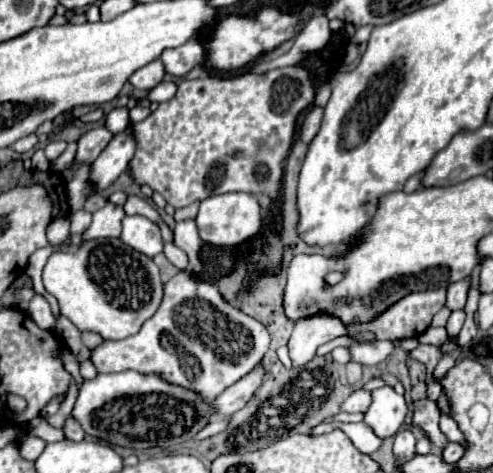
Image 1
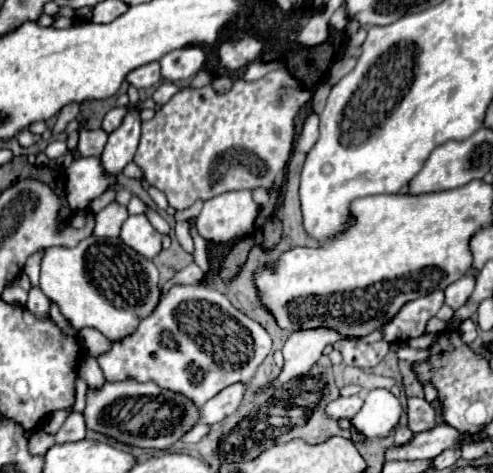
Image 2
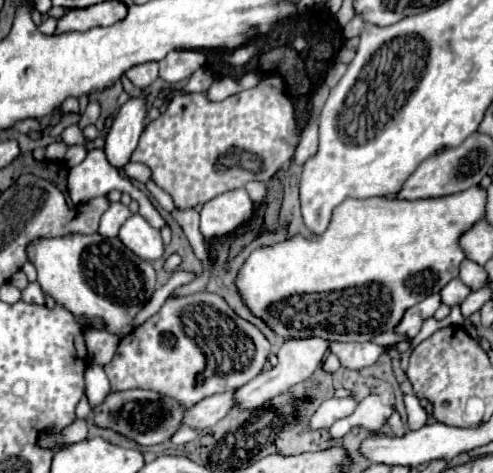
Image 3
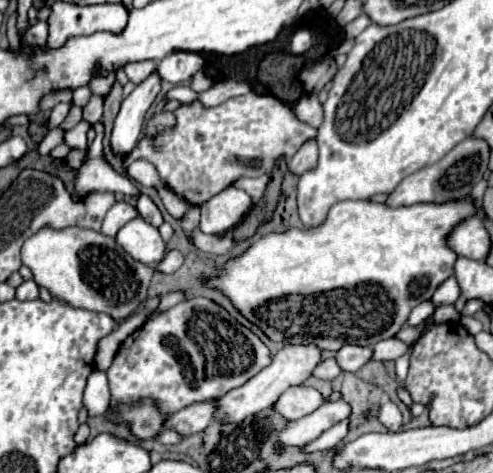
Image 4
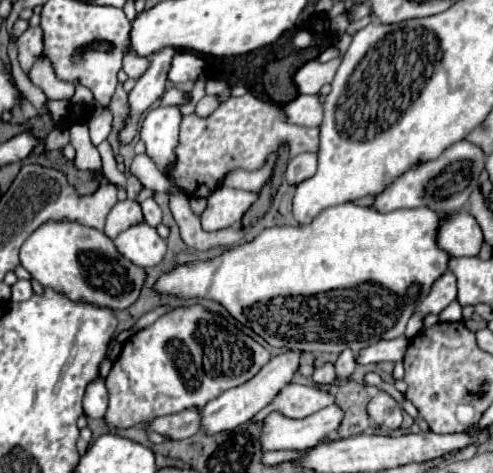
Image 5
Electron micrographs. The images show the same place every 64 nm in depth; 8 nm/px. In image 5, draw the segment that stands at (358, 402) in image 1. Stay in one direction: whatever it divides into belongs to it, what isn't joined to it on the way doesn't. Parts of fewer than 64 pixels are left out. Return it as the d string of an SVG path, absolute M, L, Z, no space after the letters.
M338 404L326 406L302 420L286 418L278 412L272 412L264 420L262 448L264 450L300 450L316 446L322 438L332 434L344 418L344 410Z

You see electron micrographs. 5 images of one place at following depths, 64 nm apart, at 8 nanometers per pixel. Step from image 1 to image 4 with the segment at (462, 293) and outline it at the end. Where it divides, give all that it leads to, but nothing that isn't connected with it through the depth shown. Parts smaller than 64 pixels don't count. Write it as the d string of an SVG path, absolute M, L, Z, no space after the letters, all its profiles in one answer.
M450 276L450 278L448 278L446 282L442 282L440 288L434 292L432 302L434 302L436 306L440 306L440 304L454 304L458 298L460 298L460 286L458 286L456 278Z

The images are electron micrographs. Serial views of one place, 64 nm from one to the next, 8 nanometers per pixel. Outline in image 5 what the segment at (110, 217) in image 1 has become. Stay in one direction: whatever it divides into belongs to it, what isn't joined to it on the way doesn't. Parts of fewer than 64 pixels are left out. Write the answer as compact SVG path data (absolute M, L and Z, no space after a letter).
M124 200L124 202L118 202L108 218L106 218L106 226L104 226L104 234L110 236L110 238L116 238L122 230L126 230L128 226L132 224L138 224L142 222L142 210L140 210L140 204L136 200Z

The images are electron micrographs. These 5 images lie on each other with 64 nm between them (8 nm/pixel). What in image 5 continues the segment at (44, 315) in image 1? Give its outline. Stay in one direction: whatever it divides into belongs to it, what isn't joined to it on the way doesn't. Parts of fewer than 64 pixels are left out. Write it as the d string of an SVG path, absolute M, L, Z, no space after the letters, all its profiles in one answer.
M18 280L18 282L12 286L12 302L30 300L32 296L34 296L34 290L32 290L30 280Z

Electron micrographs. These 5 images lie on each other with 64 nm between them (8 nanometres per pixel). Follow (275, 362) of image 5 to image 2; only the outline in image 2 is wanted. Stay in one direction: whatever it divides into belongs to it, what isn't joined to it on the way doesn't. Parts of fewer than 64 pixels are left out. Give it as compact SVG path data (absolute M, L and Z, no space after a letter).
M310 328L292 332L282 348L286 364L282 368L282 374L272 384L280 386L292 378L308 376L312 364L322 356L326 344L334 344L338 340L346 340L346 336L340 336L340 332L332 332L332 328Z

